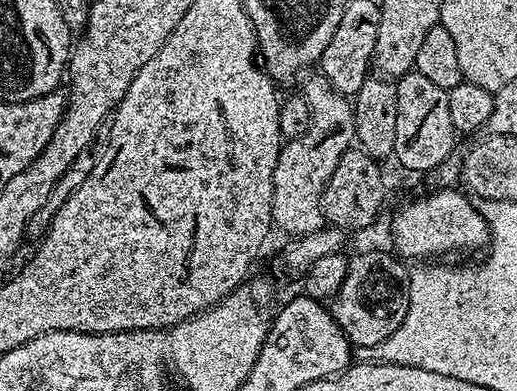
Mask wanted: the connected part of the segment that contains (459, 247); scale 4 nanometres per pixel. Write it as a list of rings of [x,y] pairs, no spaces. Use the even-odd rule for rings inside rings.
[[[438,187],[435,190],[435,193],[426,193],[415,201],[404,202],[395,211],[390,221],[390,237],[394,240],[393,252],[399,258],[411,257],[414,263],[426,263],[431,259],[445,258],[442,257],[445,253],[481,250],[489,242],[490,228],[481,208],[465,192],[457,193],[459,190],[454,187]]]

